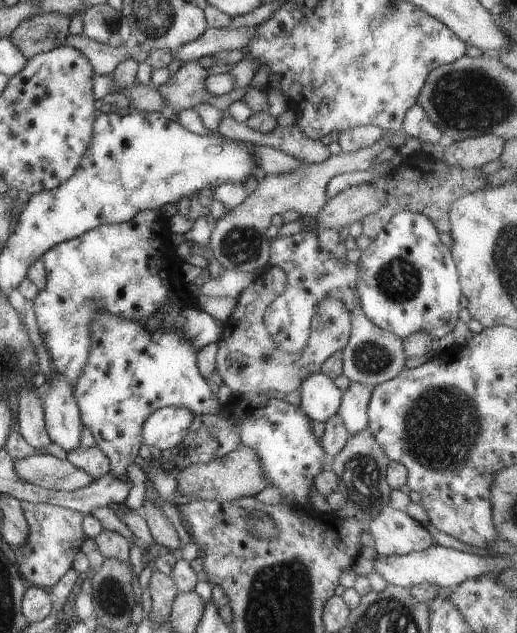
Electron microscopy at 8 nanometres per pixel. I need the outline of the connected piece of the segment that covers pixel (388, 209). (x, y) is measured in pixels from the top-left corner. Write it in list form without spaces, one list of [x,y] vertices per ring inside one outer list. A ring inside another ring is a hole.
[[[435,161],[431,165],[431,171],[421,171],[421,169],[411,167],[411,165],[400,163],[391,170],[385,181],[384,189],[387,195],[385,203],[378,207],[377,211],[360,219],[362,233],[371,240],[375,239],[377,233],[381,231],[381,227],[389,221],[389,218],[394,213],[403,210],[421,213],[431,220],[431,223],[435,225],[438,232],[449,232],[448,213],[451,204],[462,195],[485,188],[487,177],[488,175],[483,173],[481,168],[471,170],[457,169],[457,167],[445,165],[443,161]]]

